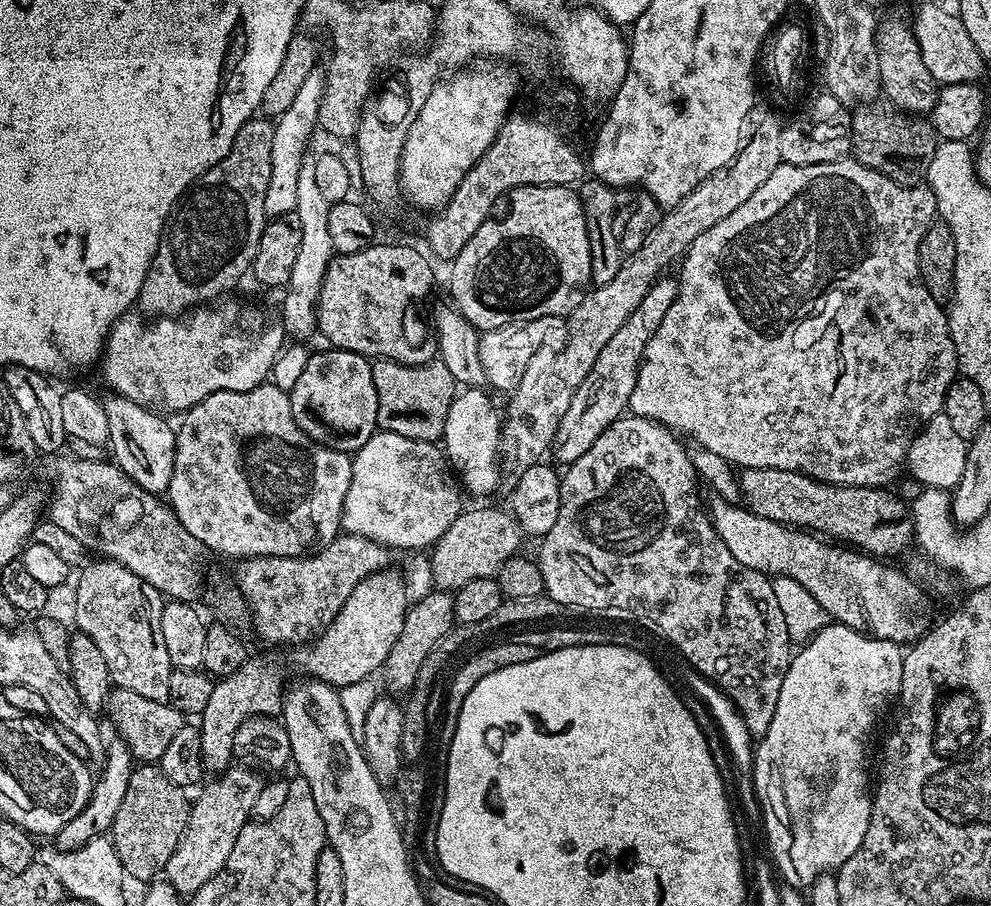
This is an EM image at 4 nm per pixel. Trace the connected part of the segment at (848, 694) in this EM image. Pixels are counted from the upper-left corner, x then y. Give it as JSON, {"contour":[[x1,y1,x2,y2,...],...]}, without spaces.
{"contour":[[835,622,826,623,801,648,804,649,801,652,799,649,788,663,786,678,782,678,782,694,778,694,778,706,774,710,774,718,770,721,770,730,766,730,764,739,759,743,763,748,768,748,768,756,772,756,772,760,776,760,776,768,780,768,780,780,784,780,784,796,788,796,788,808,792,808,792,824,796,824,796,848,792,848,792,860,796,860,796,868,800,868,800,876,808,880,808,868,812,868,812,864,808,864,808,860,812,860,808,852,812,852,812,848,828,848,828,852,840,852,840,860,844,864,846,858,850,858,850,854,854,854,854,850,862,846,862,838,866,838,866,826,870,826,874,791,870,776,868,780,868,739,871,738,880,715,887,710,888,700,895,701,899,697,904,652,899,644,880,640,864,632,855,632,853,628]]}

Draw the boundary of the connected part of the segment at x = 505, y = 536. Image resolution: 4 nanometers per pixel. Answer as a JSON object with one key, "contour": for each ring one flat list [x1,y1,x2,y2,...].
{"contour":[[472,508,461,512,460,516,450,523,450,528,430,548,432,561,432,583,441,592,455,593,457,588,466,586,466,582,474,582,478,578,495,577,511,556,521,551,522,533,520,524,512,517,511,511,500,508]]}

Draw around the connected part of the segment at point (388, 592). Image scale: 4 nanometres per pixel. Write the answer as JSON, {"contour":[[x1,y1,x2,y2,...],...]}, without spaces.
{"contour":[[381,570,358,582,334,622,307,646,295,649,296,664,304,668,305,677,326,682,337,690,347,690,351,683,375,677,383,669,386,654,390,654,394,642,398,642,398,634,402,634,402,622,410,607,405,577,392,571]]}

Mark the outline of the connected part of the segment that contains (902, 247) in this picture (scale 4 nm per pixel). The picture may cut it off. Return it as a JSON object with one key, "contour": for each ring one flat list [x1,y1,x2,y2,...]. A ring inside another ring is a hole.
{"contour":[[845,158,834,162,822,162,814,166,794,166,793,164,781,162,774,170,774,174,770,174,770,178,766,178,766,182,762,182,762,186,758,186,758,190,754,190,754,194,750,194,749,200,742,202,742,206,738,206,738,210,734,210,734,214,728,215,727,218,722,218,722,222,718,222,718,226,710,226,710,230,706,230,706,234,698,234,698,238,694,238,694,242,690,245,688,251,684,253,682,263,679,265,679,268,681,268,680,276,678,275,676,300,670,306,670,310,666,310,666,318,662,318,662,323,659,324,658,330,654,330,650,342,646,342,644,360,640,364,638,376,634,382,634,392,630,394,627,411,634,416,645,416,647,420,659,420,664,427,671,429,672,432,684,438,689,436,690,439,696,440,692,442,695,442,699,447,710,450,713,454,718,454,718,458,728,461,729,464,740,470,746,468,794,470,795,472,801,472,804,476,821,480,823,484,845,484,846,486,858,486,859,488,888,488,895,485,901,479,901,465,908,459,912,439,924,429,924,425,930,422,930,418,943,413,946,390,958,376,954,342,948,333,947,311,939,301,931,296,919,274,919,242,921,242,923,235,926,234,927,228,937,219,937,216,936,199,927,183,899,184,890,178,886,178,886,174,866,166,861,160]]}

